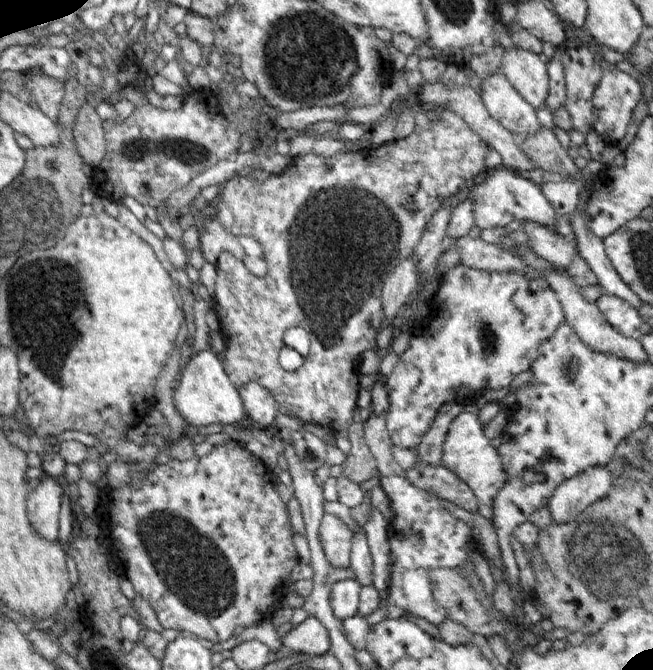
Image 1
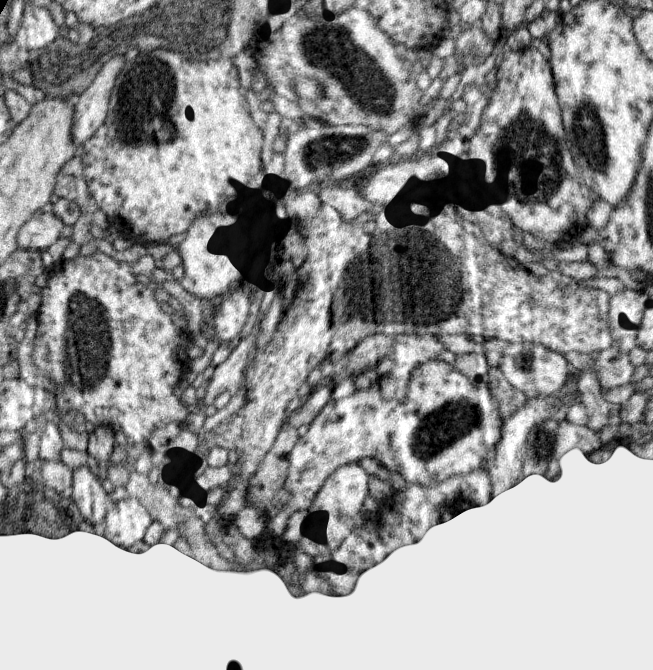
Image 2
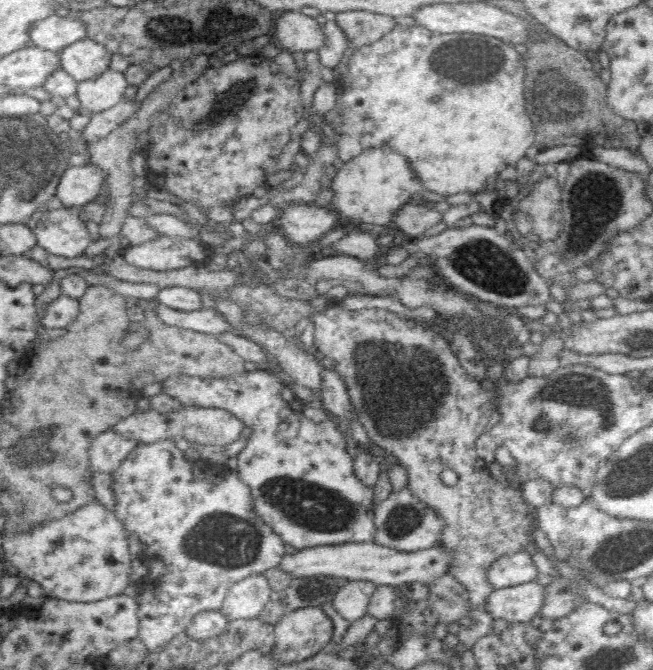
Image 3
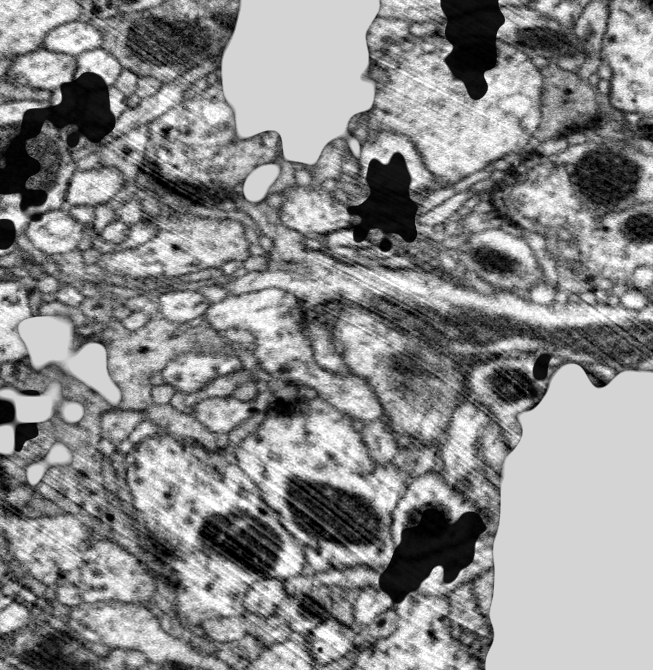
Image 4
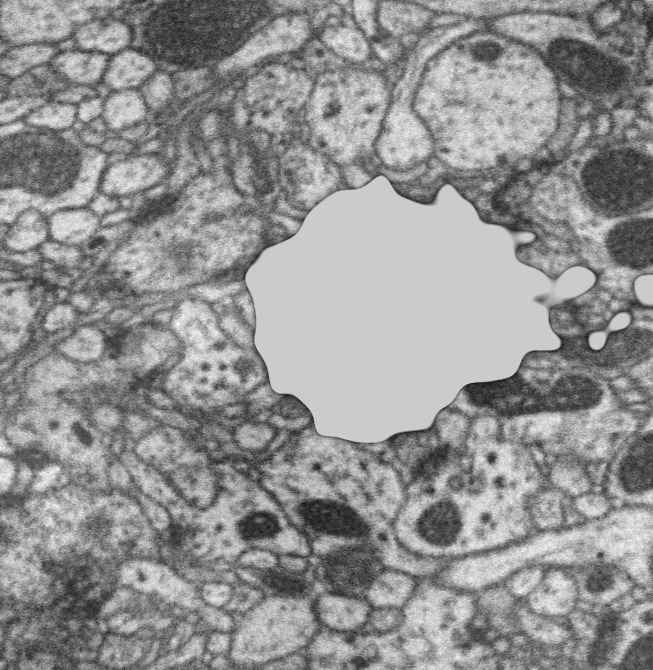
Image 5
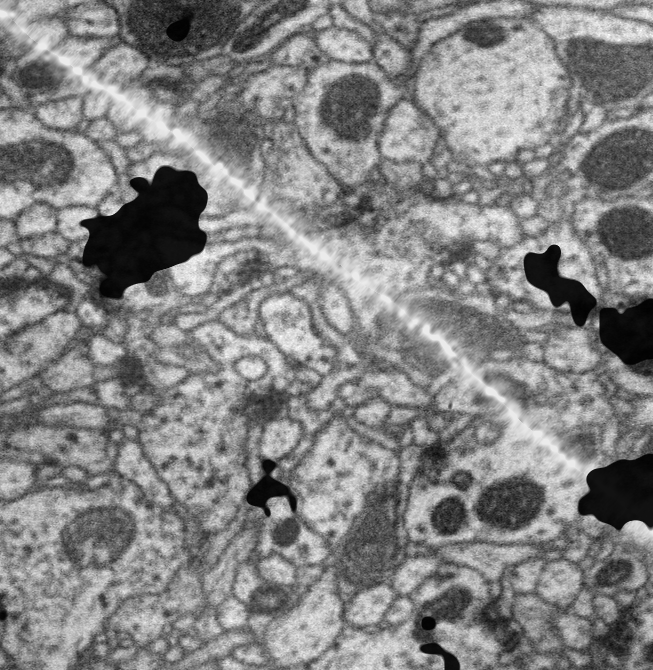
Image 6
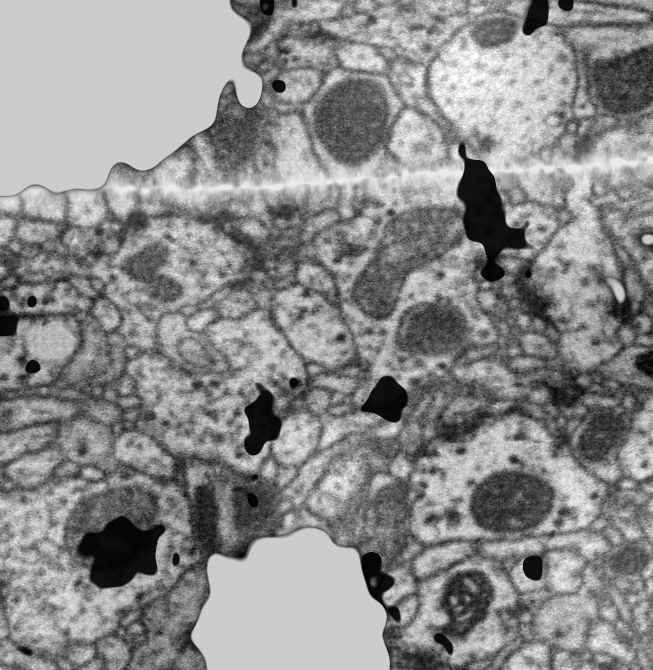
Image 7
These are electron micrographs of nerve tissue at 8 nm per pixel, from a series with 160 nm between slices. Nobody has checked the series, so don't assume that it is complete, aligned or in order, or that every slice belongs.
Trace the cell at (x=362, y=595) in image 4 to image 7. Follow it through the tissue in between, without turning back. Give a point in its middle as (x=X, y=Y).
(x=431, y=560)

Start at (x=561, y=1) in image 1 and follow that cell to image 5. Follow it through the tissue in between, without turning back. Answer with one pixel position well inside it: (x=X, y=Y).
(x=646, y=656)

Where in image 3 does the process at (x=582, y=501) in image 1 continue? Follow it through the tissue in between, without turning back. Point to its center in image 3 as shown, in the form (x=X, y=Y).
(x=82, y=557)

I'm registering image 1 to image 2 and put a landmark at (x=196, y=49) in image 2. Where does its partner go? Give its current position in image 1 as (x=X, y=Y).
(x=54, y=232)

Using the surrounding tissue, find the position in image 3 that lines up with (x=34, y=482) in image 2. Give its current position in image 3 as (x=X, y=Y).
(x=43, y=138)

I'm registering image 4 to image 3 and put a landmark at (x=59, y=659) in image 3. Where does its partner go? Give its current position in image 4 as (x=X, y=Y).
(x=54, y=657)

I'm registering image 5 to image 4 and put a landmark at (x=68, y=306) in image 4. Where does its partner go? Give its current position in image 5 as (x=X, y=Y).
(x=77, y=304)

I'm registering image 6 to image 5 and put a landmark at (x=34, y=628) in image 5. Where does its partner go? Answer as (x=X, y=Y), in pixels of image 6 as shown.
(x=20, y=630)

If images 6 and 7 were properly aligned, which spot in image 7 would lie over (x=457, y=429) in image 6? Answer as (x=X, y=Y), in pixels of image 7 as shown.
(x=460, y=424)

